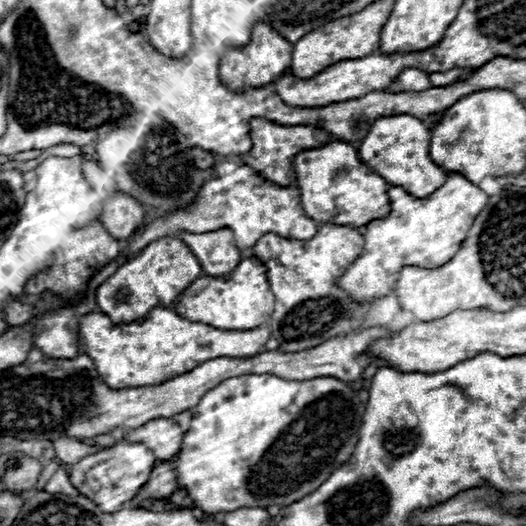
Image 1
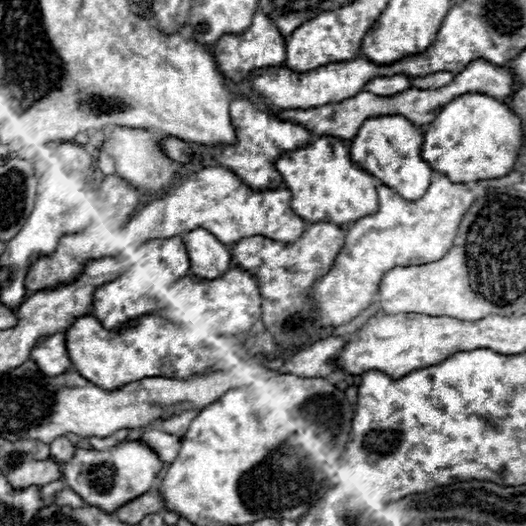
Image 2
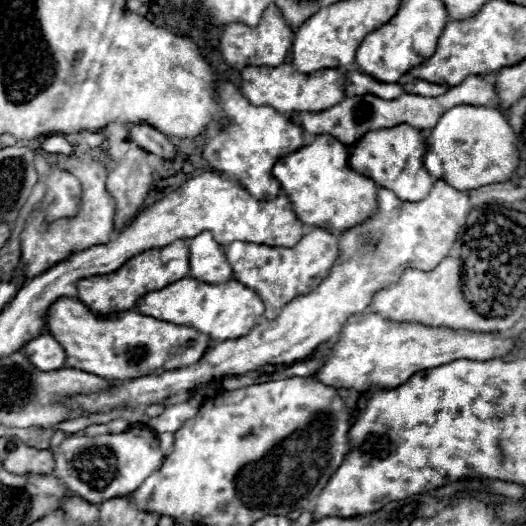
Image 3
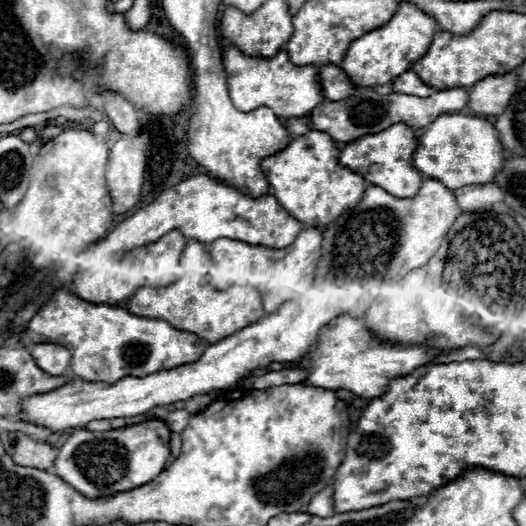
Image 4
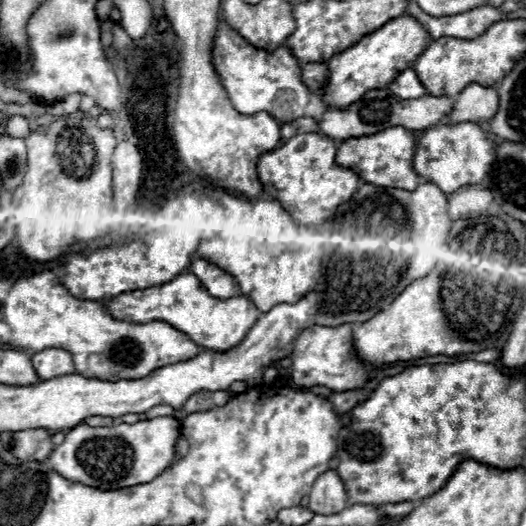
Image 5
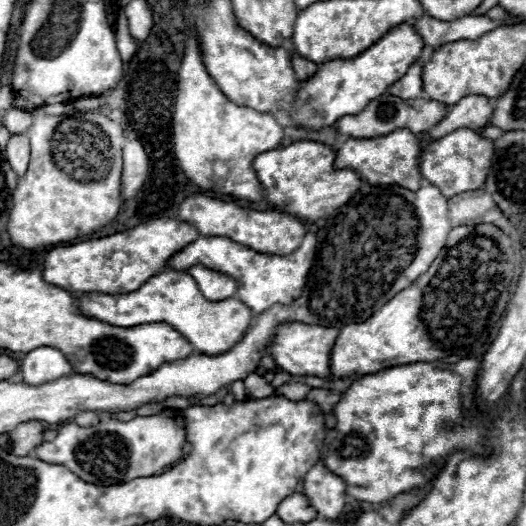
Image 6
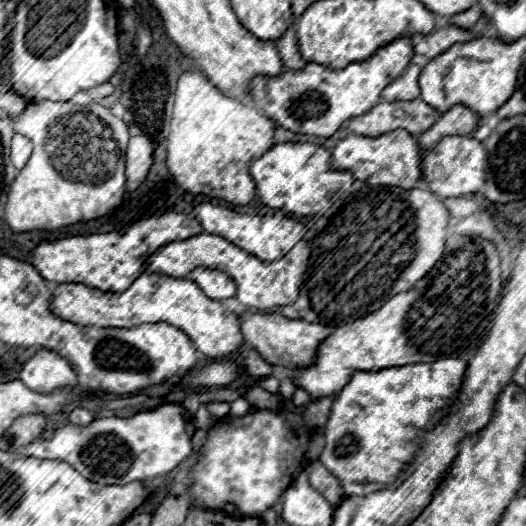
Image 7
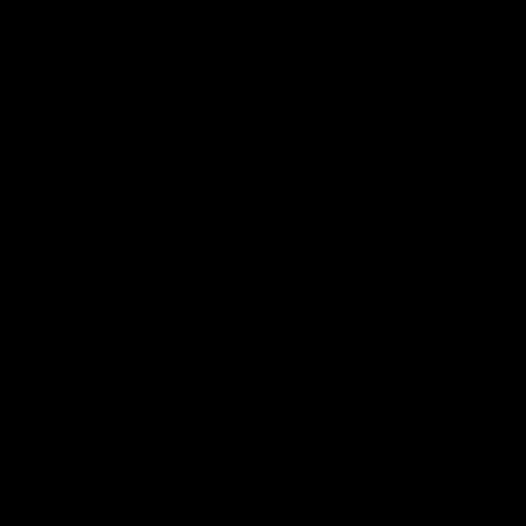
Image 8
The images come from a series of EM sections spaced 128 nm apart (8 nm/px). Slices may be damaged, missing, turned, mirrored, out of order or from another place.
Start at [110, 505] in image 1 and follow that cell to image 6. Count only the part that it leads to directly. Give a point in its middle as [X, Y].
[113, 453]

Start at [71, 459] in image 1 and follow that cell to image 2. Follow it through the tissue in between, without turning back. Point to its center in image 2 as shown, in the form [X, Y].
[62, 450]

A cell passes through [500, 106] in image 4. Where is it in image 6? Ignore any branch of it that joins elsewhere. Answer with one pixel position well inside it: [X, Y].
[474, 112]

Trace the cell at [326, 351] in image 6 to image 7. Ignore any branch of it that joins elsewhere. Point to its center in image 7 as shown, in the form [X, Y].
[292, 343]

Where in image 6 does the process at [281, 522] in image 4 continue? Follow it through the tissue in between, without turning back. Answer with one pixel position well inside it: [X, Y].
[295, 510]

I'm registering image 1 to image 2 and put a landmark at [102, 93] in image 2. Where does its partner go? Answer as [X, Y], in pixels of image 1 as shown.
[102, 102]

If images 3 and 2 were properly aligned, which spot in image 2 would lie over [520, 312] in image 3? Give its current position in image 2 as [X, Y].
[516, 307]

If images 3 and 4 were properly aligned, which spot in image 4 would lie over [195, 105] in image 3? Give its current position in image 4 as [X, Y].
[190, 104]

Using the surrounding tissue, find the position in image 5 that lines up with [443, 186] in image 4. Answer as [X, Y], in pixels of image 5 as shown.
[442, 186]

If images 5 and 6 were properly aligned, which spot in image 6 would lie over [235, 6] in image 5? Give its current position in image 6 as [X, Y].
[241, 7]

